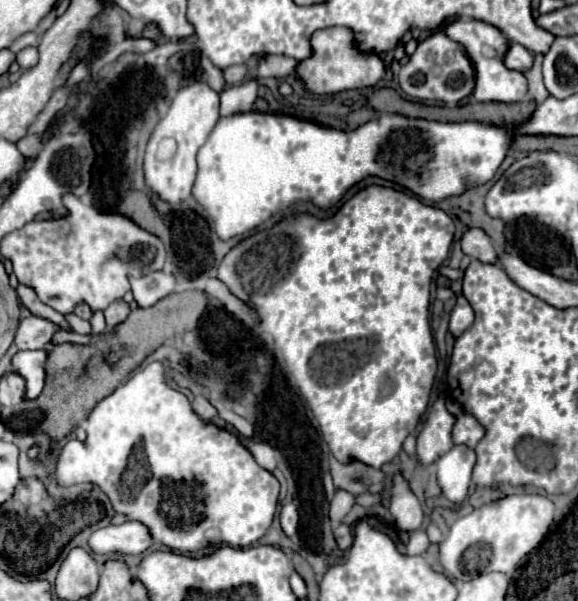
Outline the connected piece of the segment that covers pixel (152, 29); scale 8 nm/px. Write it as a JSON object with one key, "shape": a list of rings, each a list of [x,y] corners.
{"shape":[[[147,23],[145,25],[145,29],[139,33],[139,37],[145,37],[145,39],[151,39],[151,41],[155,41],[155,43],[165,43],[165,39],[161,37],[161,33],[159,33],[159,29],[157,29],[157,25],[155,23]]]}

